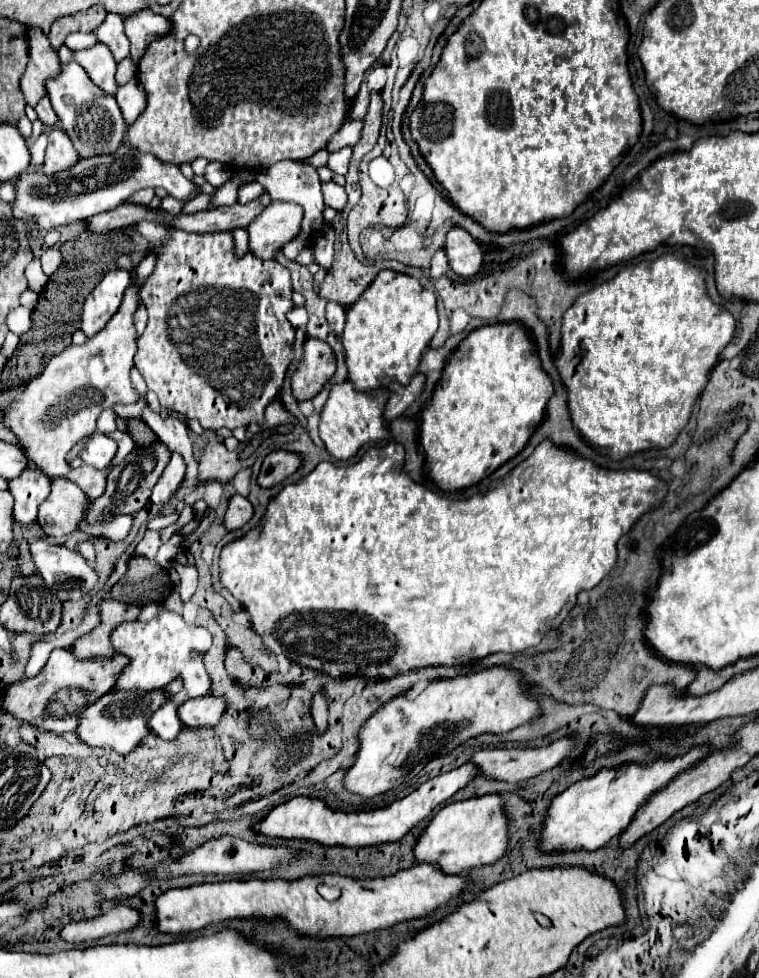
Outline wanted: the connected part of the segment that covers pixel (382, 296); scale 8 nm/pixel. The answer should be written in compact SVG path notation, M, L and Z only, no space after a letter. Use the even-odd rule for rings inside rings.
M381 270L375 280L369 284L369 288L359 296L359 300L347 308L347 322L345 332L341 336L343 348L345 348L345 362L349 370L349 382L359 390L375 390L389 386L391 382L409 384L409 380L415 376L417 366L421 362L423 352L427 350L431 338L437 332L437 296L435 292L421 286L419 280L399 274L395 270Z

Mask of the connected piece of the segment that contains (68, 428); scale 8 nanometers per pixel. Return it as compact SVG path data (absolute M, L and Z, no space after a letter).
M135 278L131 282L131 286L125 290L125 296L123 296L123 302L117 310L117 314L109 320L109 324L91 340L87 340L85 344L77 346L77 344L69 344L63 352L55 354L49 364L45 366L45 370L33 378L25 390L3 410L3 424L17 436L19 440L19 446L23 448L23 452L29 456L29 462L33 462L39 470L43 470L47 476L51 478L63 477L67 478L76 484L79 484L85 494L91 496L91 500L99 498L103 492L105 492L105 484L107 484L107 472L101 472L97 468L89 468L87 464L79 468L71 468L67 464L67 454L69 450L77 444L77 442L83 442L87 440L93 432L95 432L95 422L97 422L97 416L105 410L105 408L111 408L115 402L123 402L123 404L133 404L133 402L139 402L139 400L147 400L147 404L151 404L151 408L155 410L161 410L161 406L157 404L157 398L153 396L153 392L147 390L147 396L141 398L137 394L137 390L133 388L133 382L131 382L131 368L133 368L133 356L137 352L137 334L135 334L135 324L133 324L133 314L135 310L139 308L141 304L141 296L139 296L139 290L141 290L141 280Z

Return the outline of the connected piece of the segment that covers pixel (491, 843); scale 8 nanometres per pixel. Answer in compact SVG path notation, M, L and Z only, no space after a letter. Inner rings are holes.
M487 794L441 808L417 838L413 852L417 864L433 862L445 874L461 874L469 868L499 860L507 850L507 840L507 816L501 810L501 796Z

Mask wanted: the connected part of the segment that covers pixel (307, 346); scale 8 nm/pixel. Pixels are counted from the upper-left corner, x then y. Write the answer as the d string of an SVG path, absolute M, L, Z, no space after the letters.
M307 338L303 344L303 358L291 376L295 400L311 400L335 374L335 368L337 364L329 344Z

